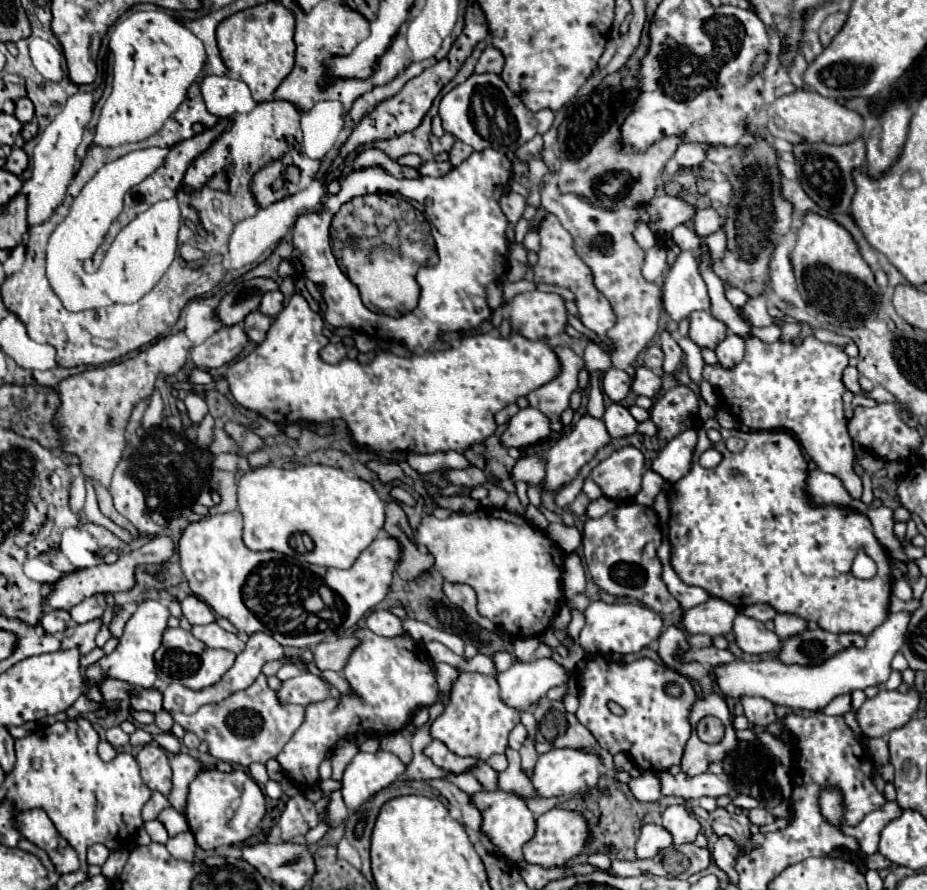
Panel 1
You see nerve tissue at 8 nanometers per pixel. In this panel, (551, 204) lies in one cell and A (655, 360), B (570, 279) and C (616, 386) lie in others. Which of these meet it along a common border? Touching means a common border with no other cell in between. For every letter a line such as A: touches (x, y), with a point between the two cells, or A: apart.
A: touches (643, 350)
B: touches (591, 275)
C: touches (623, 371)

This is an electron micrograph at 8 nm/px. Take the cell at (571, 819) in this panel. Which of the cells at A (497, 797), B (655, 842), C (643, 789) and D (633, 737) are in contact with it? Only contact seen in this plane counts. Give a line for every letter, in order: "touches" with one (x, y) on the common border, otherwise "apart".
A: touches (529, 840)
B: apart
C: apart
D: apart

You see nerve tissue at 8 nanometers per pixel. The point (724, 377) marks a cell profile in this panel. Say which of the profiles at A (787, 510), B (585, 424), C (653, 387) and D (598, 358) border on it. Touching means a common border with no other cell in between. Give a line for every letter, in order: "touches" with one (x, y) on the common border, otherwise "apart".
A: touches (783, 431)
B: apart
C: apart
D: apart

